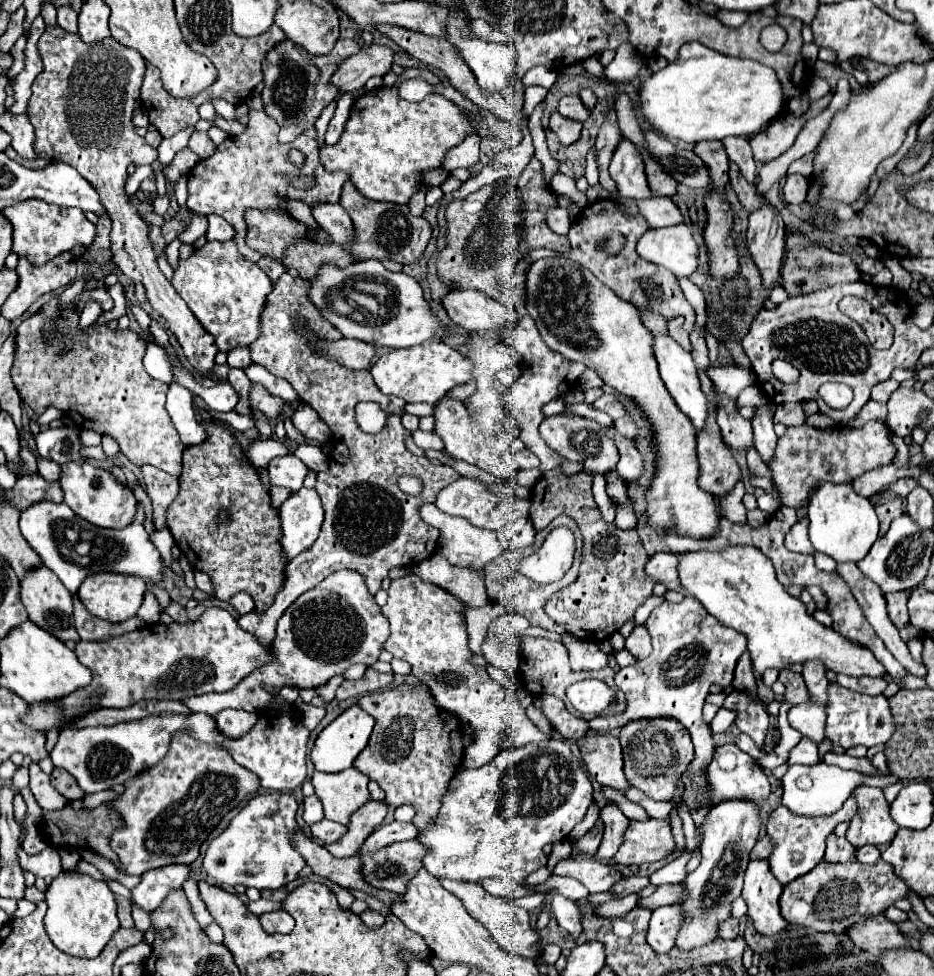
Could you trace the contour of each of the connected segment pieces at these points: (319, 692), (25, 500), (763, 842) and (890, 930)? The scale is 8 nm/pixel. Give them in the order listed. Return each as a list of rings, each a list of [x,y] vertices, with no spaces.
[[[343,675],[334,676],[326,684],[315,689],[316,695],[323,698],[329,704],[335,698],[336,690],[343,680]]]
[[[29,474],[27,478],[19,478],[15,484],[15,490],[3,490],[7,498],[19,508],[25,510],[29,504],[39,500],[51,500],[51,502],[63,502],[63,490],[59,486],[59,480],[49,482],[41,474]]]
[[[761,836],[755,848],[751,850],[751,858],[769,858],[771,856],[771,838]]]
[[[885,916],[863,918],[859,926],[851,926],[851,930],[847,930],[847,936],[857,948],[867,950],[873,956],[879,956],[887,948],[909,946],[905,936]]]

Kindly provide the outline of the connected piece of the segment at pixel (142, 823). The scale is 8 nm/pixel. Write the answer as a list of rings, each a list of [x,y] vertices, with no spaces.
[[[185,732],[175,734],[167,756],[153,768],[125,782],[125,792],[113,802],[117,812],[123,816],[125,826],[111,834],[111,848],[117,852],[127,874],[143,874],[147,870],[169,866],[169,864],[191,864],[199,856],[201,842],[211,834],[211,830],[221,822],[221,818],[233,808],[241,806],[247,798],[257,794],[259,778],[247,768],[233,762],[233,758],[217,748],[195,742]]]

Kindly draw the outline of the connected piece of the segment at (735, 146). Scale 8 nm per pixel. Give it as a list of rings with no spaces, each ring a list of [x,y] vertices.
[[[725,138],[723,140],[723,146],[727,150],[727,156],[729,160],[733,160],[741,174],[745,176],[747,182],[751,182],[753,186],[757,184],[757,172],[755,172],[755,160],[753,160],[753,154],[751,154],[751,146],[747,142],[747,138]]]

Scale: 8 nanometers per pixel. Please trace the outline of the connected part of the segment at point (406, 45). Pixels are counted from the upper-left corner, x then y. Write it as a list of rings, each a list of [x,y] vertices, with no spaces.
[[[375,26],[375,28],[381,34],[385,34],[387,38],[391,38],[397,46],[401,46],[407,52],[411,52],[413,58],[421,60],[423,64],[439,68],[449,78],[451,86],[455,86],[459,92],[463,92],[463,96],[467,96],[475,106],[491,112],[491,96],[479,90],[479,86],[475,82],[475,74],[471,74],[471,70],[467,70],[467,64],[463,64],[463,58],[459,58],[459,50],[455,50],[455,46],[451,46],[447,42],[447,38],[433,38],[433,36],[427,36],[427,34],[421,34],[421,32],[413,32],[413,30],[401,28],[401,26]]]

